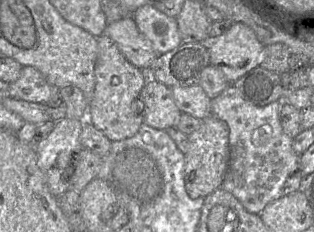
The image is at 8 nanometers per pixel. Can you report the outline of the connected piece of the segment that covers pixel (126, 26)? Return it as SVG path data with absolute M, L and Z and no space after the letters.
M133 17L107 24L104 35L114 41L131 64L145 72L159 56L150 40L139 31Z

